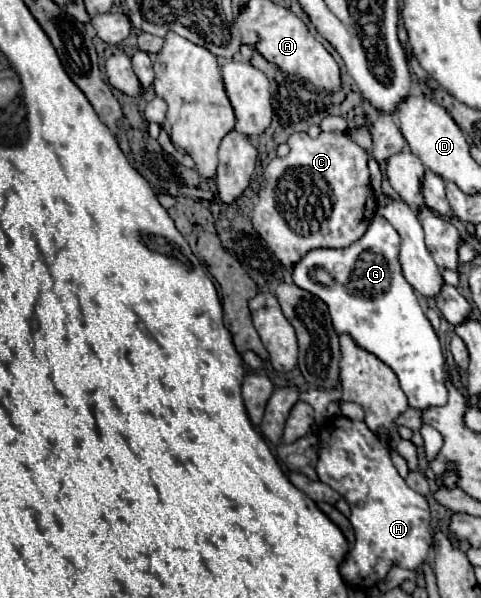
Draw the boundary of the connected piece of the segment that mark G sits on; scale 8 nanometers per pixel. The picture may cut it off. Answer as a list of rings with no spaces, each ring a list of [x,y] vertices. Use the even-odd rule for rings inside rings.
[[[375,216],[367,232],[347,248],[341,248],[341,250],[317,248],[307,252],[307,256],[303,256],[299,264],[295,264],[293,282],[299,288],[319,296],[327,304],[333,320],[333,328],[339,336],[349,334],[357,346],[375,354],[381,362],[385,362],[397,374],[401,388],[407,394],[409,406],[425,410],[427,406],[439,406],[447,402],[445,378],[449,374],[445,372],[441,344],[431,322],[423,314],[411,284],[405,280],[399,268],[399,234],[391,224],[387,224],[387,220],[383,220],[381,216]]]

